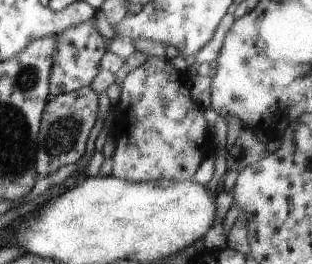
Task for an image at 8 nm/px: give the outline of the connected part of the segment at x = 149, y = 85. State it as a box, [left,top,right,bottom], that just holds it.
[110,56,213,182]

